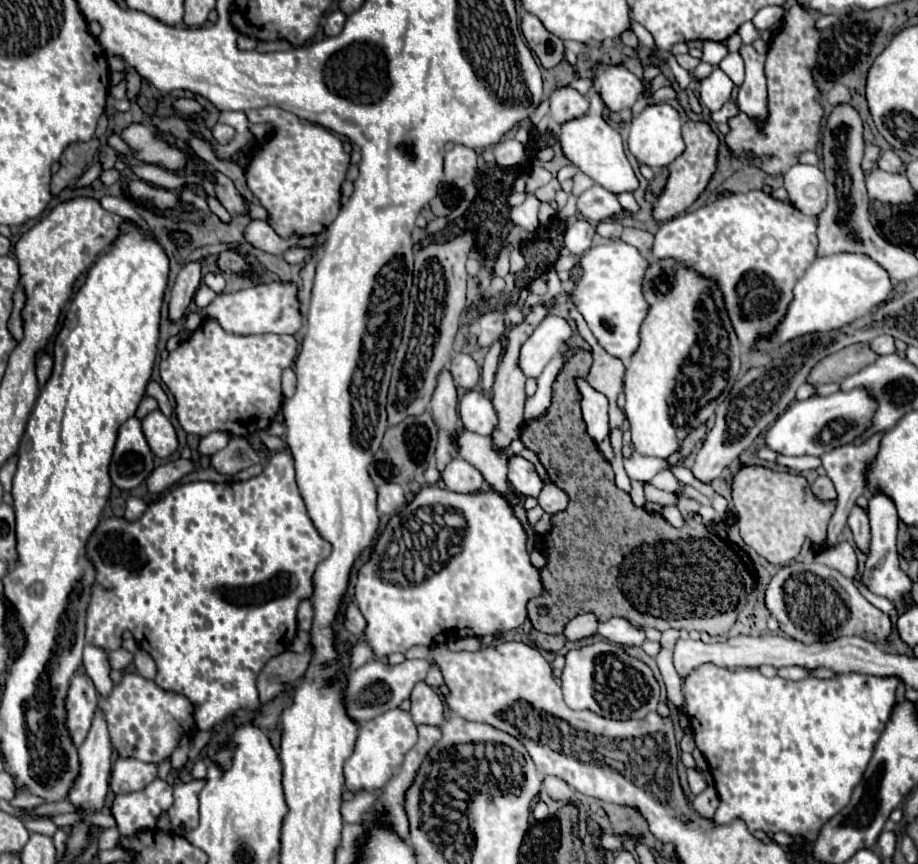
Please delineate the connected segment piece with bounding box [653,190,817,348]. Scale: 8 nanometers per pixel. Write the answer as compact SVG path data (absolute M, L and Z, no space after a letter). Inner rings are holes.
M753 190L747 194L725 196L699 208L699 212L687 212L663 222L655 234L653 258L679 258L689 262L689 266L701 274L707 274L707 278L715 278L725 294L727 310L741 344L751 348L755 346L755 338L767 334L767 330L771 330L771 326L775 326L775 322L787 312L791 290L815 260L815 248L815 216L805 216L795 210L793 204L779 202L761 190Z

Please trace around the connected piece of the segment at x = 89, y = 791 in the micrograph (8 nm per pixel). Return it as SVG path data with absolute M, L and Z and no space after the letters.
M99 710L99 712L95 712L93 726L91 726L87 740L79 746L79 758L83 762L83 770L79 772L79 782L75 782L75 790L71 790L71 802L75 806L83 806L87 812L99 810L103 806L103 800L105 800L107 790L109 790L113 752L115 752L115 748L113 748L109 730L107 730L107 720L105 720L103 710Z

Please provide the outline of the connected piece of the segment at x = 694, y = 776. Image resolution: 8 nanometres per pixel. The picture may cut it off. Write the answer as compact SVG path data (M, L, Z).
M689 770L689 772L687 772L687 776L689 776L689 788L691 788L691 792L693 792L693 794L701 794L701 792L707 788L705 780L703 780L695 770Z

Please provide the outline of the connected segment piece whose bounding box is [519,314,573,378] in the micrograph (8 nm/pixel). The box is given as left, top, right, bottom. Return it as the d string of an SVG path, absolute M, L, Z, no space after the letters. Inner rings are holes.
M549 314L537 326L537 330L529 336L529 340L521 348L521 366L527 376L539 376L545 364L563 350L563 346L571 340L573 326L569 320Z

